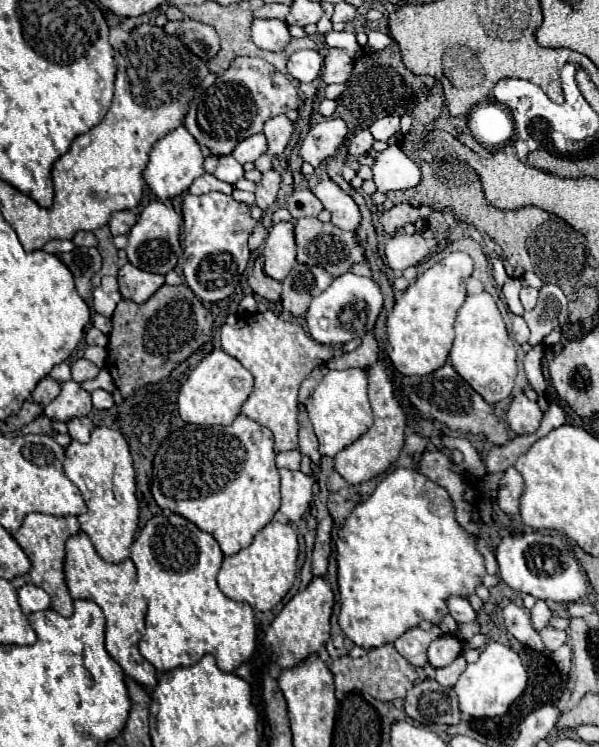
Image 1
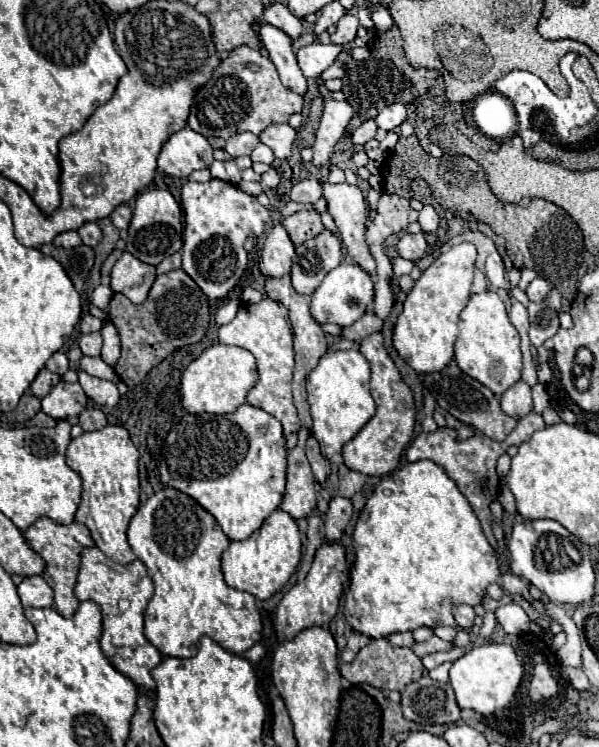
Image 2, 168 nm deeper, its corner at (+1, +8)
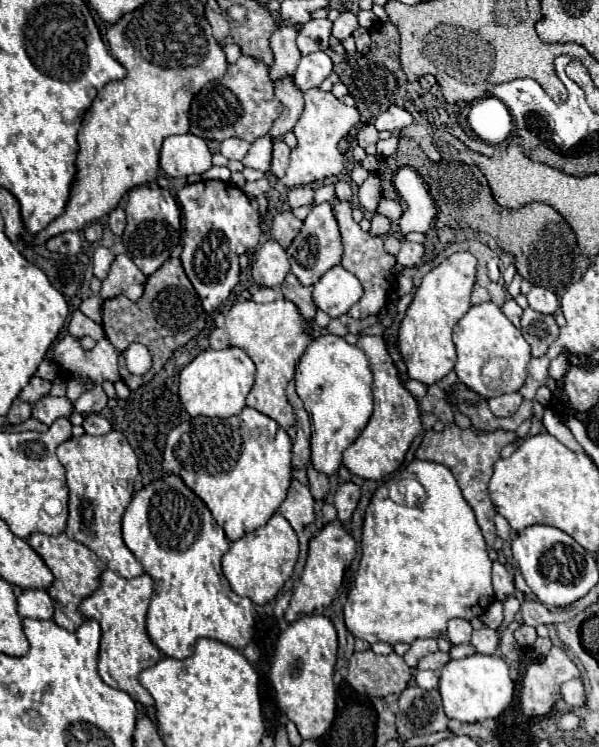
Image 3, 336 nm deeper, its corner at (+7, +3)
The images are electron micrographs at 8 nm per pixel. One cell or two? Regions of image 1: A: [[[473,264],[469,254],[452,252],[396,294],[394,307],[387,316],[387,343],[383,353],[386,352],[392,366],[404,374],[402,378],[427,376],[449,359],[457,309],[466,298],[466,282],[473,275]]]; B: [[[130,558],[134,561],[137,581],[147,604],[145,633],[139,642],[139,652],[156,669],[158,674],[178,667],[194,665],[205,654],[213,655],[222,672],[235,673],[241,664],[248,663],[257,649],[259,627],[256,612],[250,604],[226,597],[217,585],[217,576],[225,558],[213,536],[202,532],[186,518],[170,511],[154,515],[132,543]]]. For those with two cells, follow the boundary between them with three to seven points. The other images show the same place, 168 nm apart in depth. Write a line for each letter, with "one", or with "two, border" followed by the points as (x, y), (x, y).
A: one
B: one

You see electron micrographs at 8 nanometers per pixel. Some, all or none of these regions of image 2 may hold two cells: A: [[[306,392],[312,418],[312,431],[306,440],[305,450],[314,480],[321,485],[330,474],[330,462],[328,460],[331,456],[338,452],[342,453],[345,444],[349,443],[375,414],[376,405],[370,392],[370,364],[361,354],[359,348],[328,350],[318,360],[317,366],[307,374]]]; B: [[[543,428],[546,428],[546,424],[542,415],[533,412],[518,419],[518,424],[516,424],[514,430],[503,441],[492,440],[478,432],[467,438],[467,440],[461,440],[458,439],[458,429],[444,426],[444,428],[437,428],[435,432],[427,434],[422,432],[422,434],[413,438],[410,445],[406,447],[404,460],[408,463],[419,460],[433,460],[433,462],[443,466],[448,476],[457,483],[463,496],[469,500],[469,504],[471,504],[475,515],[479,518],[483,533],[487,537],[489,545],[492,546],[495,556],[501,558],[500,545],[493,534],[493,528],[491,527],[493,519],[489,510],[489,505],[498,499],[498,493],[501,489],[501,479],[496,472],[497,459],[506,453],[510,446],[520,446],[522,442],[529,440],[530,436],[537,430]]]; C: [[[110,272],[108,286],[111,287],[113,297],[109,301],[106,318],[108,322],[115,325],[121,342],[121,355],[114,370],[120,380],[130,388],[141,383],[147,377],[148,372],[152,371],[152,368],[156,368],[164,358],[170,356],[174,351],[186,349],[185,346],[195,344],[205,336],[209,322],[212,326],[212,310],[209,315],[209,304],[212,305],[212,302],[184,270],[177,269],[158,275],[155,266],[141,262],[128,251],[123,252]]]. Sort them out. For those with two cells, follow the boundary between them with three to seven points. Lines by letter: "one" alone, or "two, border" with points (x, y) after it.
A: two, border (311, 435), (316, 439), (320, 453), (328, 459)
B: one
C: two, border (157, 274), (147, 296), (141, 303), (134, 303), (120, 292), (113, 293)

